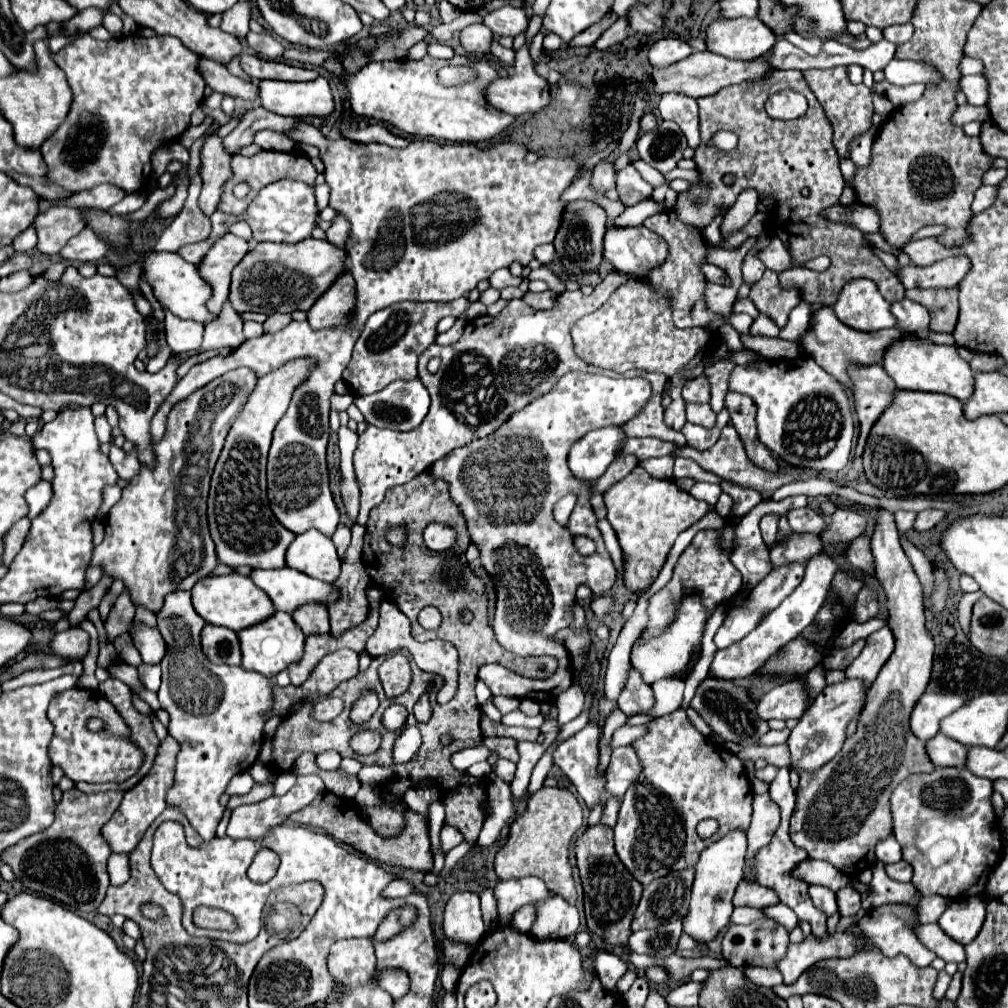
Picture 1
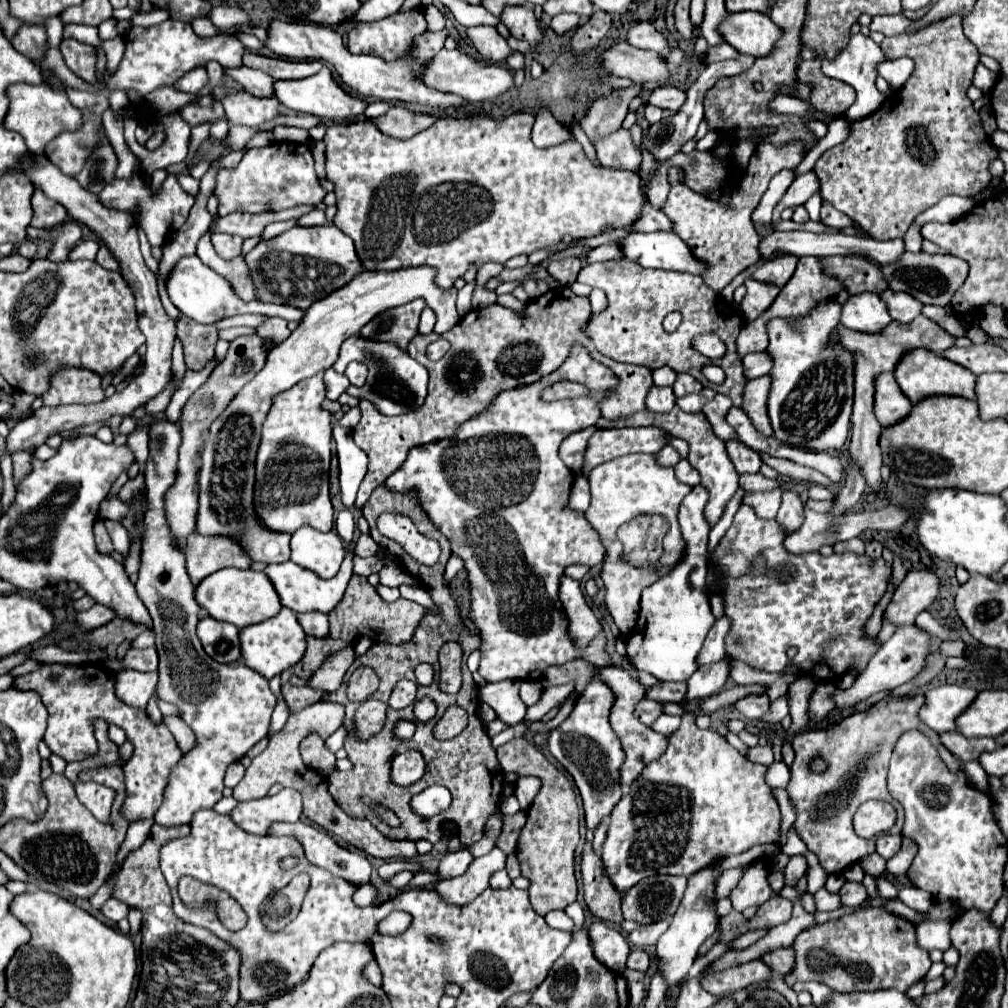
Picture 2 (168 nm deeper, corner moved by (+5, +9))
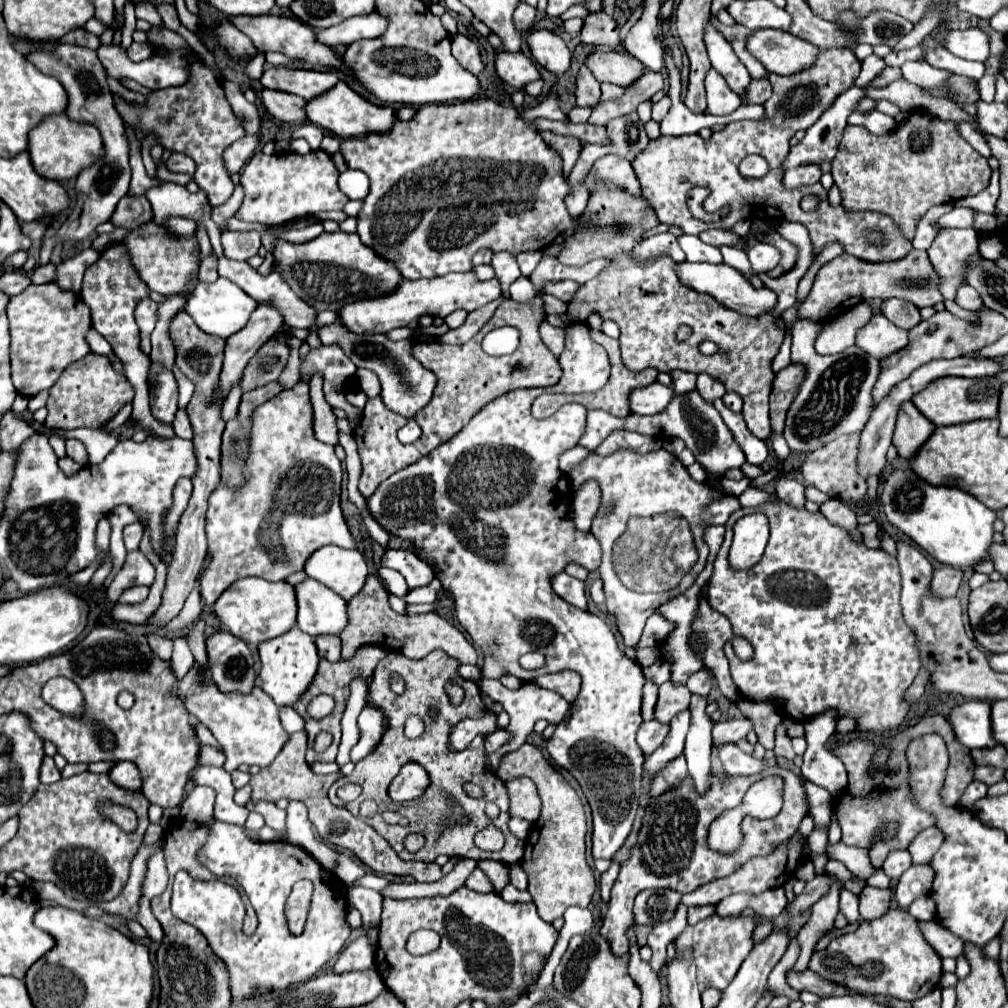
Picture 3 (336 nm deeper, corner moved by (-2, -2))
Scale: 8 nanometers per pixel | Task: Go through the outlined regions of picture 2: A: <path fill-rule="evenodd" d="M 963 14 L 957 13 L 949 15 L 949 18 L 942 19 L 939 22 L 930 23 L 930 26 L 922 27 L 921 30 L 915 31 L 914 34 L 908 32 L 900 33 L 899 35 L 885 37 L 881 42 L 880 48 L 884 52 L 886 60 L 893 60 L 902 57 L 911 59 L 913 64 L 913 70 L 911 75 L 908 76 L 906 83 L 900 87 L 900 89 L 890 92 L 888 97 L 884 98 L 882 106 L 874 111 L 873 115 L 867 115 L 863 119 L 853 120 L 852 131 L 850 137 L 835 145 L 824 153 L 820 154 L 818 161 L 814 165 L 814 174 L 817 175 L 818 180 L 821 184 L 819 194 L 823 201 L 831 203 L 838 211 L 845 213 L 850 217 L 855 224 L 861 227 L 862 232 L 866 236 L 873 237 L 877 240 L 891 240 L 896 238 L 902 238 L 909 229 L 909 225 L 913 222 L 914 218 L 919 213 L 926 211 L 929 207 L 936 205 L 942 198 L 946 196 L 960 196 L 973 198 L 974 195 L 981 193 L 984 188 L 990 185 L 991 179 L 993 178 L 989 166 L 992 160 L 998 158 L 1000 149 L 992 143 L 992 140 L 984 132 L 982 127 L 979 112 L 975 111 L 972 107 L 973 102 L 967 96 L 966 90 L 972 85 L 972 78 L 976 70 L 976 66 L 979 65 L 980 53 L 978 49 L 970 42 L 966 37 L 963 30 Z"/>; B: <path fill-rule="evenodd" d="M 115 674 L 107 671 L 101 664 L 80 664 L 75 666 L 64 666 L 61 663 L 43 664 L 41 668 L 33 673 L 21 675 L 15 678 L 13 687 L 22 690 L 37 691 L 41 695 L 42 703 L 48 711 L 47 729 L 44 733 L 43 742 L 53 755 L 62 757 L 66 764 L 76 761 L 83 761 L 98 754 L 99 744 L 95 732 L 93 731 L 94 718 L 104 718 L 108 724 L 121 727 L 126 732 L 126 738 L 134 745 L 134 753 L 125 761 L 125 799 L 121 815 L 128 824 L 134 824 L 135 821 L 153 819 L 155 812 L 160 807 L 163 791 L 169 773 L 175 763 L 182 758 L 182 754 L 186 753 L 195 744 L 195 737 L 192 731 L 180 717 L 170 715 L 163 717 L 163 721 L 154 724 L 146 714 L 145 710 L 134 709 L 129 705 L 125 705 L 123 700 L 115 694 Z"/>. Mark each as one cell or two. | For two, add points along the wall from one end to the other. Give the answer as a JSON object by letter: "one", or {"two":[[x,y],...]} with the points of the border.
{"A":"one","B":{"two":[[162,721],[176,740],[182,753]]}}

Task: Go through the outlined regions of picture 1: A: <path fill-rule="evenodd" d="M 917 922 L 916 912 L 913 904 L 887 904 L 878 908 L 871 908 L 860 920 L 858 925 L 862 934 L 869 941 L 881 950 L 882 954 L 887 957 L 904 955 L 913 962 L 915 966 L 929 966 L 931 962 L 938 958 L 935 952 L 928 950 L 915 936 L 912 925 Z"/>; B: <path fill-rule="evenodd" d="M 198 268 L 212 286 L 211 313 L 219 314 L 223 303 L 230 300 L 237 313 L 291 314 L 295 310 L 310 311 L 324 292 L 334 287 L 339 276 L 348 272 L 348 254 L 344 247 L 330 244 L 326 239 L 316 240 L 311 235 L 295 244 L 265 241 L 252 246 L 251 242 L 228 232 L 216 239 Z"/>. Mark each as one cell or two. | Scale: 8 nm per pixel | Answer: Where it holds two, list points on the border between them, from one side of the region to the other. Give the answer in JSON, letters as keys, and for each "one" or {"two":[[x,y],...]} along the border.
{"A":"one","B":{"two":[[251,245],[231,273],[228,299]]}}

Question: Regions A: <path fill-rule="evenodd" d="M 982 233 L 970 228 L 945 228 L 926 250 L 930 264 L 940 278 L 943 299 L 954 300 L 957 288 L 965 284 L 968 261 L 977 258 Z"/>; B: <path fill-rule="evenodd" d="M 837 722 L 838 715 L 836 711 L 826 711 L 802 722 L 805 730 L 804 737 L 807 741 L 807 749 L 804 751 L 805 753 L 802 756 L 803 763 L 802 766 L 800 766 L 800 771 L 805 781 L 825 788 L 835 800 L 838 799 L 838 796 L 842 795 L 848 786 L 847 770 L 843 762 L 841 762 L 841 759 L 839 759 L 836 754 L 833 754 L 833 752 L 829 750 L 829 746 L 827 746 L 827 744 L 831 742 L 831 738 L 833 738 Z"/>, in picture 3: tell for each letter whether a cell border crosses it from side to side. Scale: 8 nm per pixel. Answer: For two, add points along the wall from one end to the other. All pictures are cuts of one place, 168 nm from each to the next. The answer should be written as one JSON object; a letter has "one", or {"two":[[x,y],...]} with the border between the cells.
{"A":"one","B":"one"}

